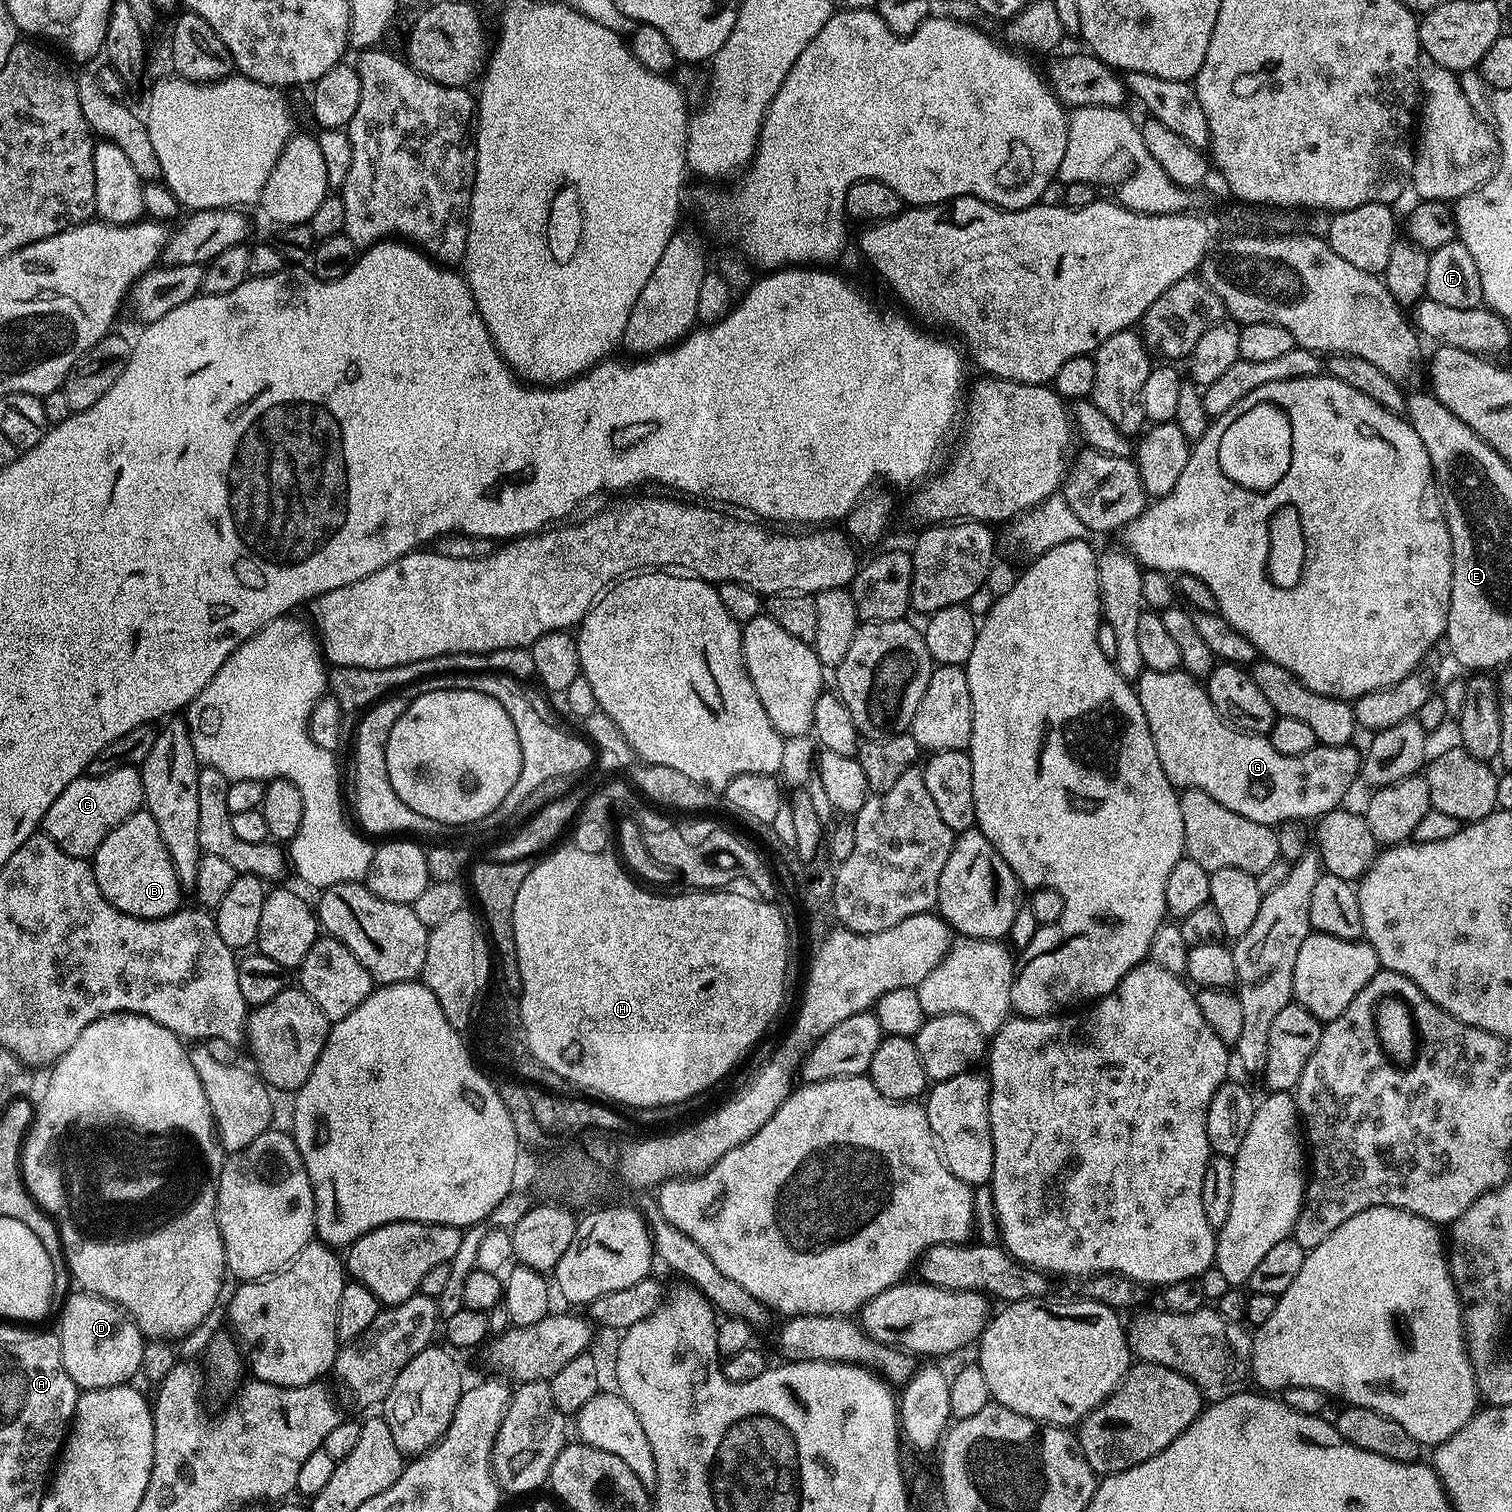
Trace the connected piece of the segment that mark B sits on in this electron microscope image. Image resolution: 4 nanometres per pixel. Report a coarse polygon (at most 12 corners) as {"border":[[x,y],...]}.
{"border":[[158,822],[110,830],[90,863],[104,897],[157,920],[181,907]]}

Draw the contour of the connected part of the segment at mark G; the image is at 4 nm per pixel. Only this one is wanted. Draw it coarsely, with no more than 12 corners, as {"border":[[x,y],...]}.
{"border":[[1183,670],[1134,684],[1170,782],[1250,822],[1315,821],[1356,746],[1301,756],[1225,720]]}

